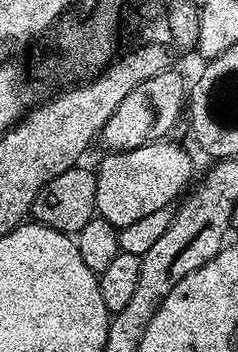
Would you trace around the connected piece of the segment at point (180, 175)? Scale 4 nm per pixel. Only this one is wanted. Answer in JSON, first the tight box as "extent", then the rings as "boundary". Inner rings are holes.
{"extent":[95,139,194,227],"boundary":[[[173,139],[152,141],[143,147],[109,151],[104,155],[106,157],[95,165],[97,213],[118,227],[170,208],[194,180],[192,155]]]}

